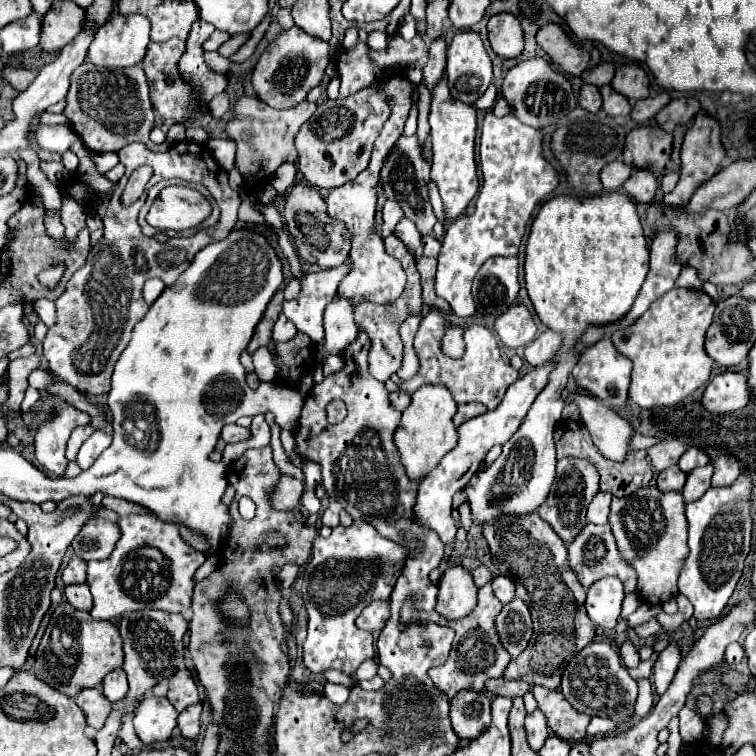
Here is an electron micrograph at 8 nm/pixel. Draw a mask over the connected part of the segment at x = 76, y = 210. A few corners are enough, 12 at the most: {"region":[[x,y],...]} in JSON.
{"region":[[63,200],[61,224],[71,250],[85,228],[87,212],[75,200]]}

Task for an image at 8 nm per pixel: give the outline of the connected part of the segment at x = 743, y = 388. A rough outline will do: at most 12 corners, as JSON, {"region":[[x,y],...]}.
{"region":[[747,374],[715,376],[701,404],[715,414],[741,410],[751,400]]}

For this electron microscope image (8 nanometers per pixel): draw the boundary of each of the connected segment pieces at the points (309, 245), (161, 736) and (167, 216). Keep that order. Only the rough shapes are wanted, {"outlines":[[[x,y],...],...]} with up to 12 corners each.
{"outlines":[[[295,184],[283,216],[297,252],[319,268],[349,258],[351,234],[317,190]],[[145,696],[133,716],[143,744],[165,742],[177,710],[163,696]],[[167,186],[147,222],[161,232],[197,228],[209,216],[203,194]]]}

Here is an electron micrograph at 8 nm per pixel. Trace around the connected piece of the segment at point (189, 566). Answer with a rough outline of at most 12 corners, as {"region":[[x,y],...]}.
{"region":[[119,518],[87,562],[91,616],[189,610],[205,554],[179,526]]}

